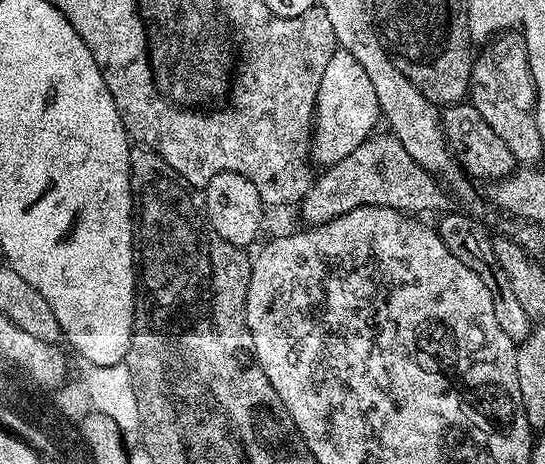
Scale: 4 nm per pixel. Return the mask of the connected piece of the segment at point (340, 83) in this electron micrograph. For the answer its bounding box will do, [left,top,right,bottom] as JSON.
[310,50,380,166]

